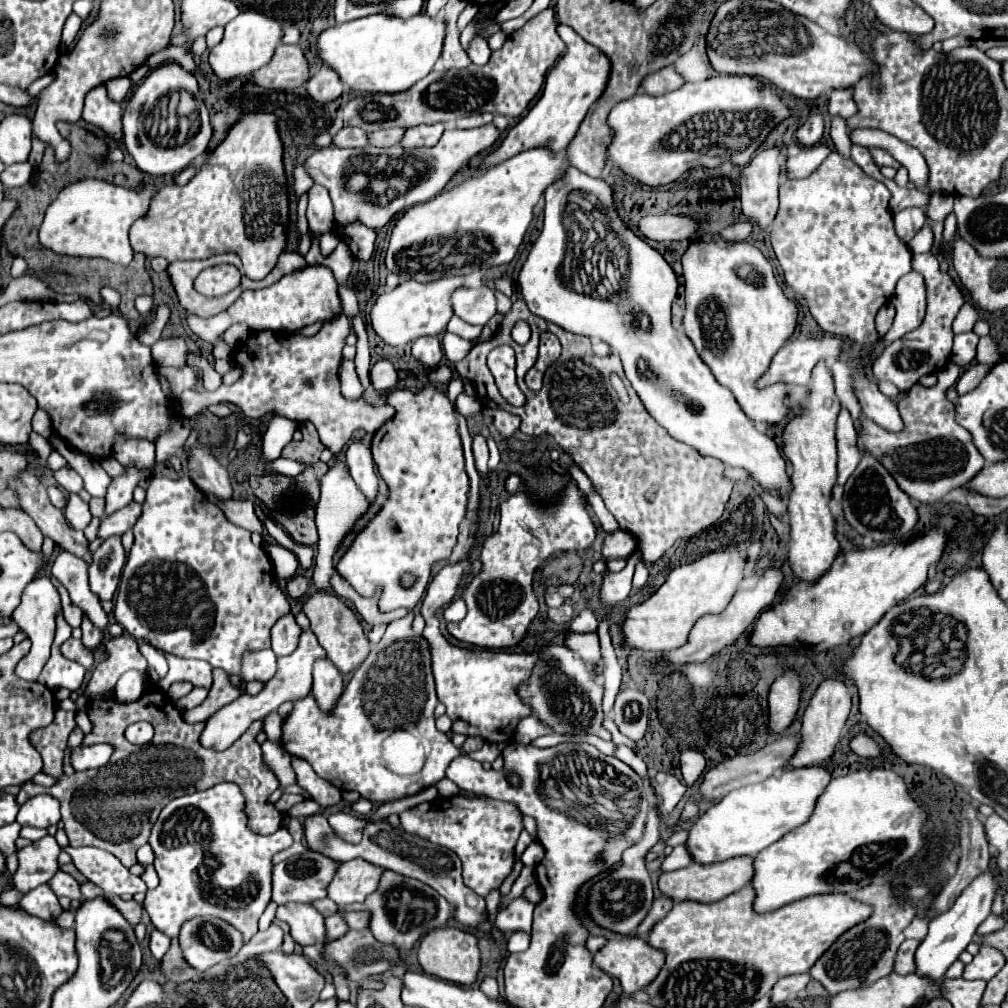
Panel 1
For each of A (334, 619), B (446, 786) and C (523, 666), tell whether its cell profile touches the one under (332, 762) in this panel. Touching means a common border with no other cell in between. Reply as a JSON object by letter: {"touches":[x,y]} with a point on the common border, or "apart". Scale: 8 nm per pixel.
{"A":{"touches":[362,661]},"B":{"touches":[439,780]},"C":{"touches":[431,666]}}

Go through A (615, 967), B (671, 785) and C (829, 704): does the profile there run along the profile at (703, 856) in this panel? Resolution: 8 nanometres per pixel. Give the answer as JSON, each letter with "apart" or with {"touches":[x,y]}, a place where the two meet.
{"A":"apart","B":"apart","C":{"touches":[804,766]}}

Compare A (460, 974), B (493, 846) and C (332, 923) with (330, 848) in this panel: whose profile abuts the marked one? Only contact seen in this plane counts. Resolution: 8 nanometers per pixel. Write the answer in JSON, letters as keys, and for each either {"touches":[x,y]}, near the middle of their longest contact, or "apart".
{"A":{"touches":[468,929]},"B":{"touches":[442,846]},"C":"apart"}

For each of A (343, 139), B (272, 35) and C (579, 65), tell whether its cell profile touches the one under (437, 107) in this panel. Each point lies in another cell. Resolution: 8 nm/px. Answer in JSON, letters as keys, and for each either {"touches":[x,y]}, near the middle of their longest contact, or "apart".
{"A":{"touches":[357,127]},"B":"apart","C":{"touches":[559,56]}}

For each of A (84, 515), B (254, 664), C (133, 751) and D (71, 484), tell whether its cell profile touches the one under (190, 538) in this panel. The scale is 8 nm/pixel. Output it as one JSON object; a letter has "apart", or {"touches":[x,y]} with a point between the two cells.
{"A":"apart","B":{"touches":[248,651]},"C":{"touches":[130,635]},"D":"apart"}

